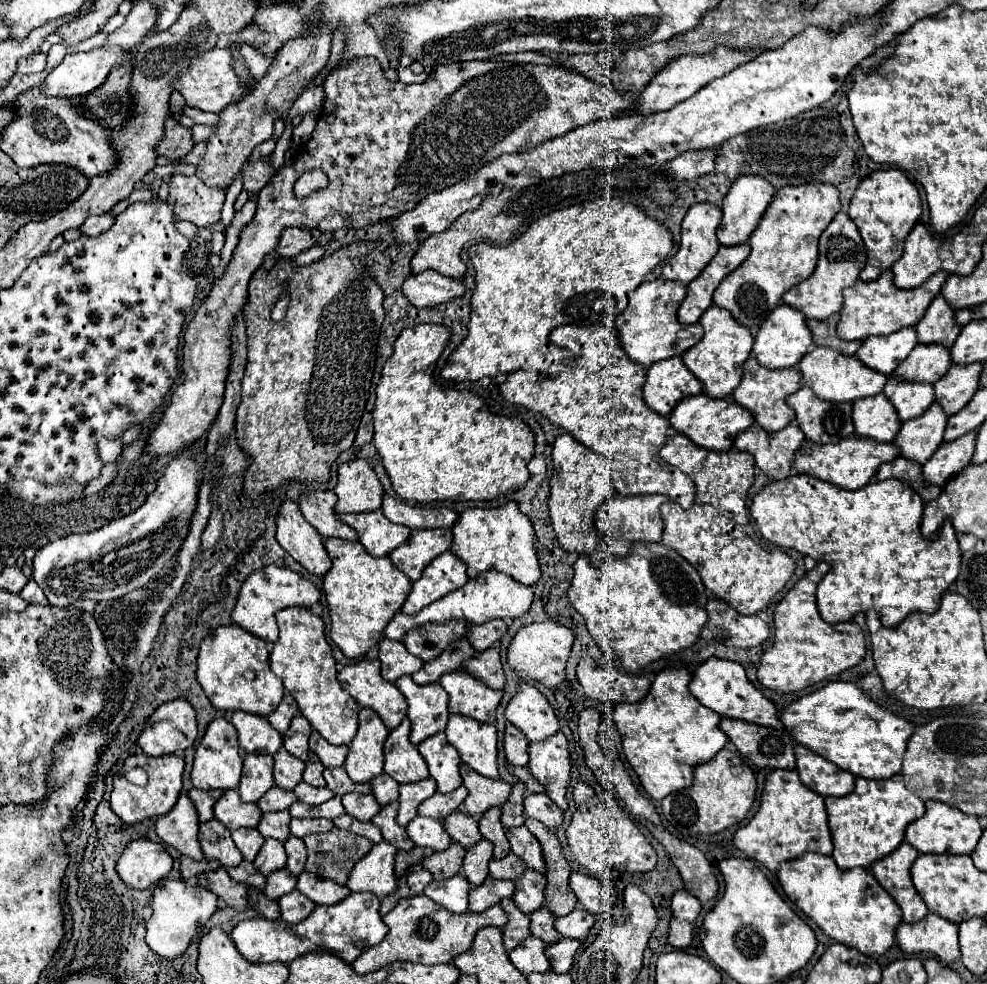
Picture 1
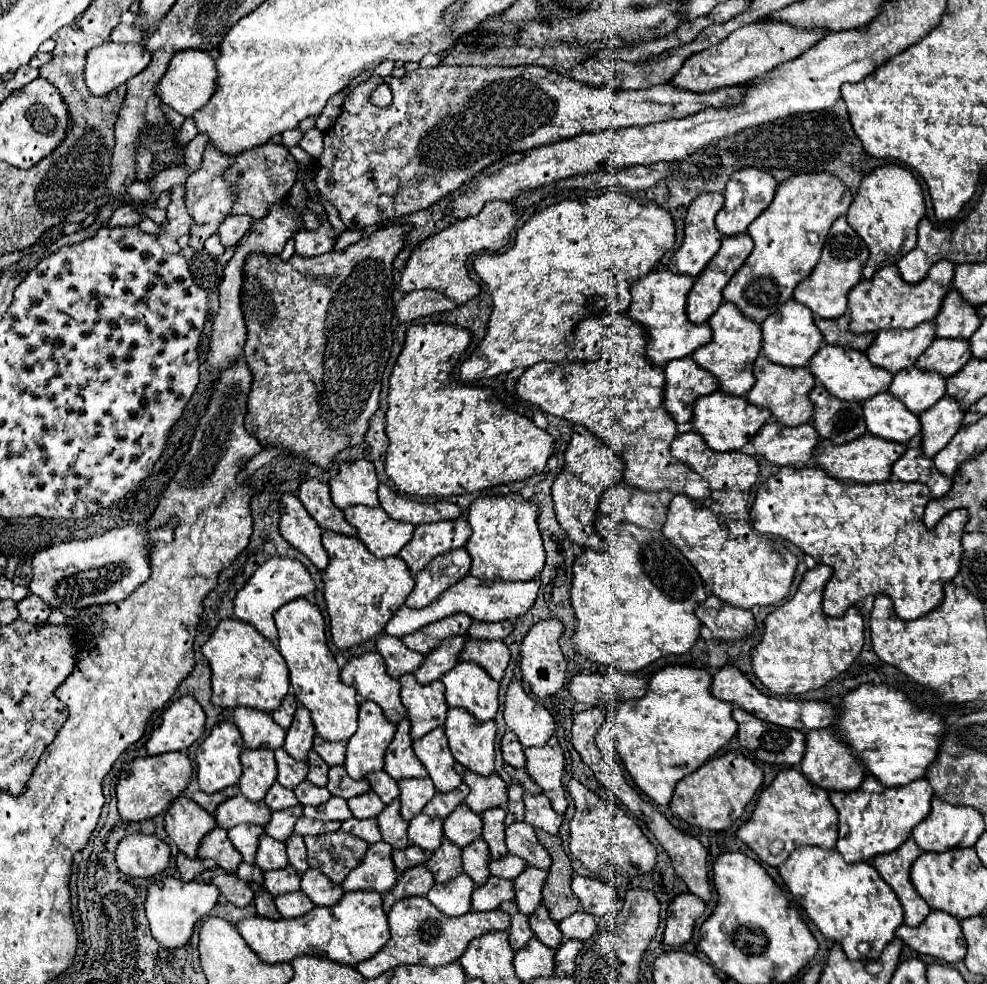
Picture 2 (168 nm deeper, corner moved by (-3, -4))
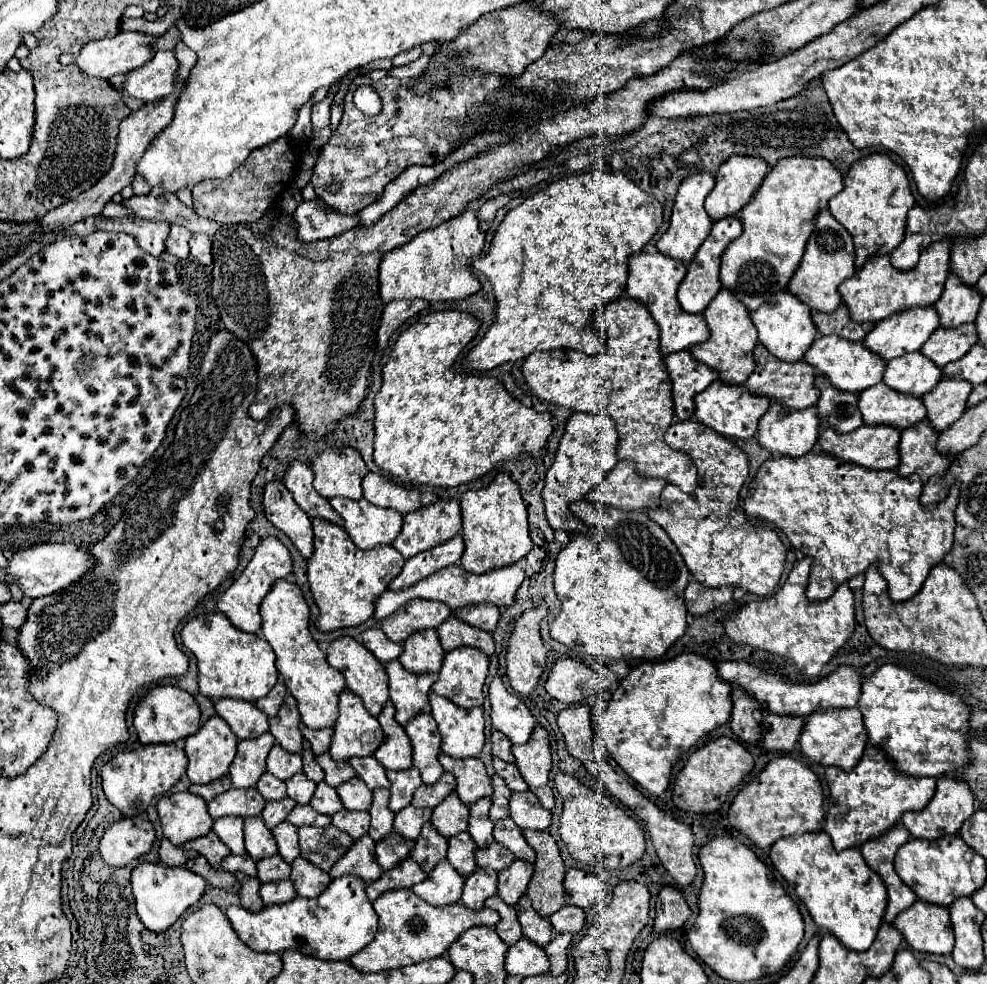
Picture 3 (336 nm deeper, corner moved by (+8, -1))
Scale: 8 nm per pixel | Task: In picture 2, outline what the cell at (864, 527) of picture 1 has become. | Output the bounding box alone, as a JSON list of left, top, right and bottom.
[751,467,967,621]

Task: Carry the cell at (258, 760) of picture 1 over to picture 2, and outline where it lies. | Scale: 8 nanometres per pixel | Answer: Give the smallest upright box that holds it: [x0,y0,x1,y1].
[239,749,277,803]

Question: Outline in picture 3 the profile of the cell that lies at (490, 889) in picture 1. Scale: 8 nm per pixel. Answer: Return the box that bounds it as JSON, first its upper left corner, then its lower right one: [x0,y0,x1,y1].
[462,868,498,910]

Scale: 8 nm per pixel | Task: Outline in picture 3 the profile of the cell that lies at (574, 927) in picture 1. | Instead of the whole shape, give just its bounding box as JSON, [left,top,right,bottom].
[548,906,584,934]

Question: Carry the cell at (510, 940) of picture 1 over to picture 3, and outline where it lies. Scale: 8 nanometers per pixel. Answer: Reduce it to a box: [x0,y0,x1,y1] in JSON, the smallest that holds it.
[486,896,522,946]

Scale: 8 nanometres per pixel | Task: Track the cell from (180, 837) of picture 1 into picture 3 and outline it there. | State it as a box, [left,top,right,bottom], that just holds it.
[158,792,212,846]

